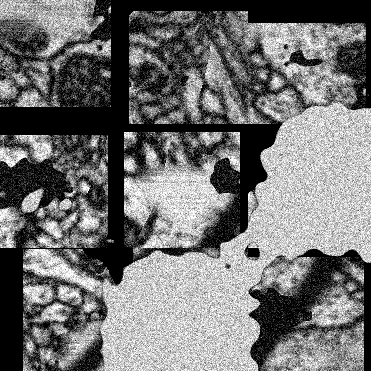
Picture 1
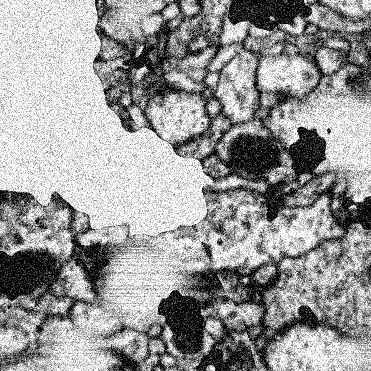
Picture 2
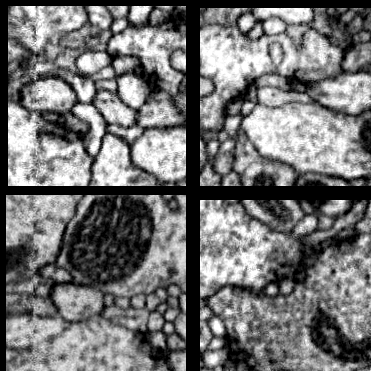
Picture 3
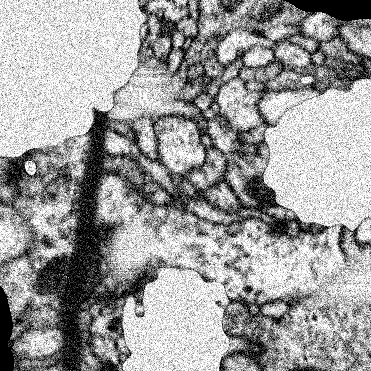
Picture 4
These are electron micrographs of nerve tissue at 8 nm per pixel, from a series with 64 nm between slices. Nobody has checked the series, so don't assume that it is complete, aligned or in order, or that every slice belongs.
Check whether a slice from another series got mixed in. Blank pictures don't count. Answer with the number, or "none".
none

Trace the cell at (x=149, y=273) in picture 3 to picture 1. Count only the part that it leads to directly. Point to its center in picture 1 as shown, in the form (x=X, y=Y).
(x=105, y=93)

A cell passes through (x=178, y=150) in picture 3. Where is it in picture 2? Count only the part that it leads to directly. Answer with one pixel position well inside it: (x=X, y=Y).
(x=177, y=117)

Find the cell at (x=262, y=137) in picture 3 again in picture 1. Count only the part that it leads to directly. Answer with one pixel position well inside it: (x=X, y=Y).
(x=335, y=70)

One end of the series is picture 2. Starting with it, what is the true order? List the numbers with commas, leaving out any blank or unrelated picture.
2, 4, 1, 3

